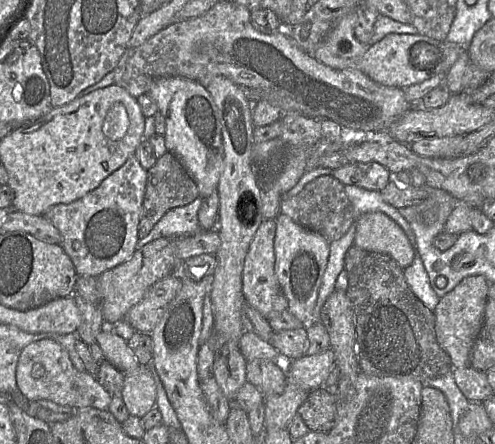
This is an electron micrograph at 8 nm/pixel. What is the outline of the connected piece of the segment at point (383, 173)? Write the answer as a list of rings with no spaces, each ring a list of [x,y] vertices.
[[[349,162],[332,171],[331,176],[344,185],[352,185],[367,190],[382,191],[391,180],[390,171],[378,162]]]

